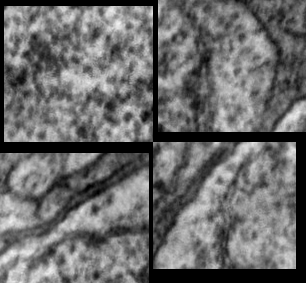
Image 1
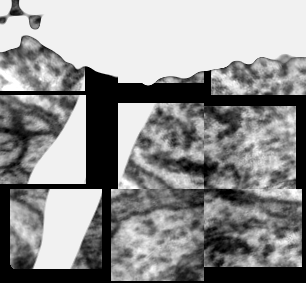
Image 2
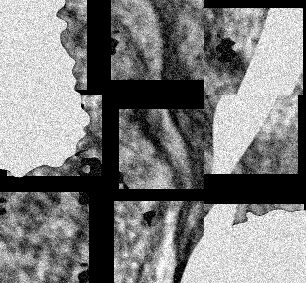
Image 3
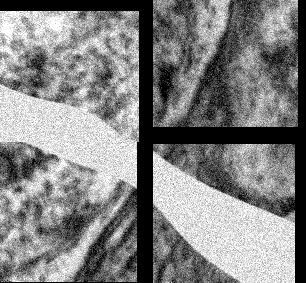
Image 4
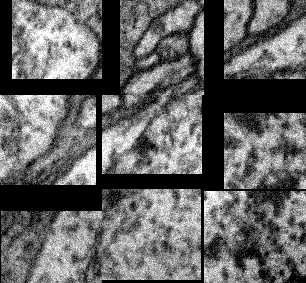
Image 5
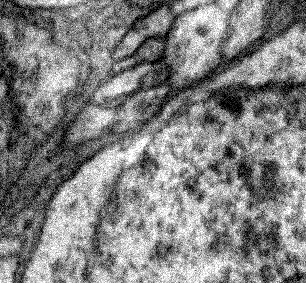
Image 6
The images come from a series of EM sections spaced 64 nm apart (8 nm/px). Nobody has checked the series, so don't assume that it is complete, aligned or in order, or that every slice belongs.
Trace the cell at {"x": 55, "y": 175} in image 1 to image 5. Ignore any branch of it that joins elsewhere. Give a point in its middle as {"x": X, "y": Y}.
{"x": 171, "y": 48}

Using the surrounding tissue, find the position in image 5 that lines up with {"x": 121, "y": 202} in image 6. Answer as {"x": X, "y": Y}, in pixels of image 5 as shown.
{"x": 117, "y": 199}

